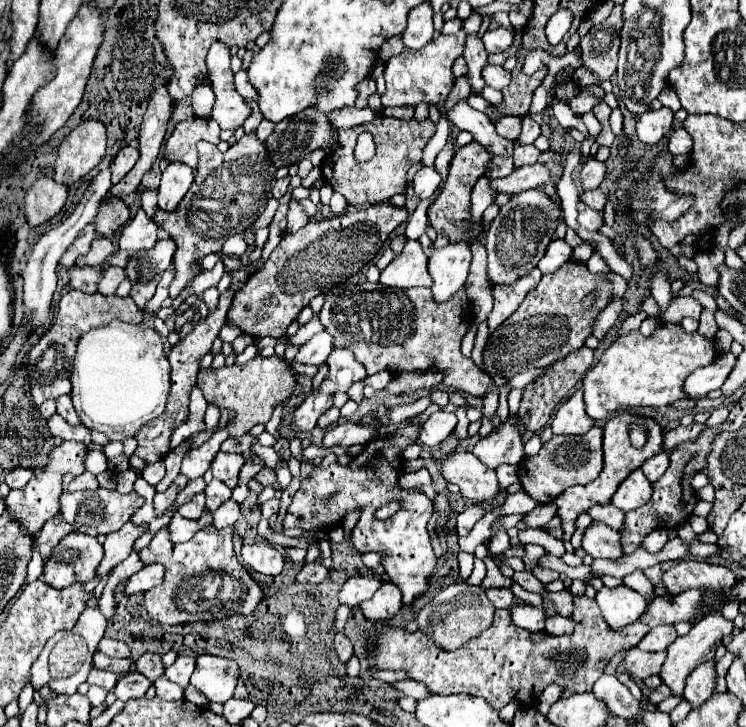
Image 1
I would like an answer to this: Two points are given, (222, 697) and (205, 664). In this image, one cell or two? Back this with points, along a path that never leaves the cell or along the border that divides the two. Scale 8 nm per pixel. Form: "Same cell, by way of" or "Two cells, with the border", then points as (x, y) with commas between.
Same cell, by way of (211, 679)

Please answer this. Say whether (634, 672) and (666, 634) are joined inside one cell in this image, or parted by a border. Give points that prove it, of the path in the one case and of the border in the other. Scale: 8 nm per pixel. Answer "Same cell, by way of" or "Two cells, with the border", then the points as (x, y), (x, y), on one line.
Two cells, with the border (638, 648), (642, 651), (647, 651), (650, 653), (666, 652)

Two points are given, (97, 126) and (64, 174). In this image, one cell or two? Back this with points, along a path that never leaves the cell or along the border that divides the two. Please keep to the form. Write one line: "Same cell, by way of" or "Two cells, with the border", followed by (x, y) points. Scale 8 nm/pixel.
Same cell, by way of (85, 153)

